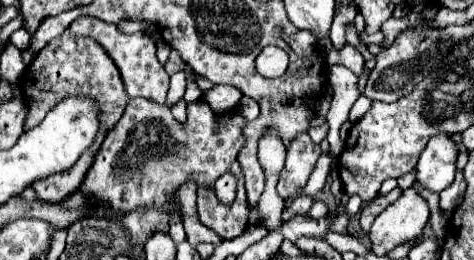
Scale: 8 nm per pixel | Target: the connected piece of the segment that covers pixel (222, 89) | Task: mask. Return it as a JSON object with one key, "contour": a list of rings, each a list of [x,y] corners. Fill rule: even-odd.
{"contour":[[[214,86],[212,90],[208,90],[204,94],[204,102],[216,112],[216,114],[224,114],[224,112],[232,112],[238,106],[238,100],[242,98],[242,92],[236,92],[230,86]]]}

